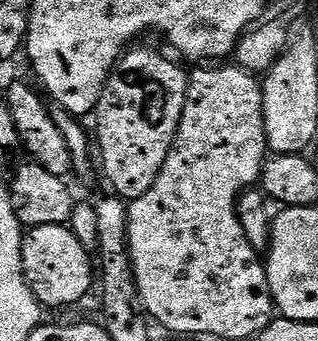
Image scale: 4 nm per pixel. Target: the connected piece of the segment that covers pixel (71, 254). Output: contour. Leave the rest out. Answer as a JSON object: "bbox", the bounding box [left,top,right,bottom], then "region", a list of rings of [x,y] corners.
{"bbox":[22,224,96,309],"region":[[[61,224],[31,228],[23,235],[22,265],[32,294],[47,309],[80,303],[89,294],[90,287],[96,284],[96,268],[91,253],[76,242],[76,234],[72,234],[69,227]]]}

